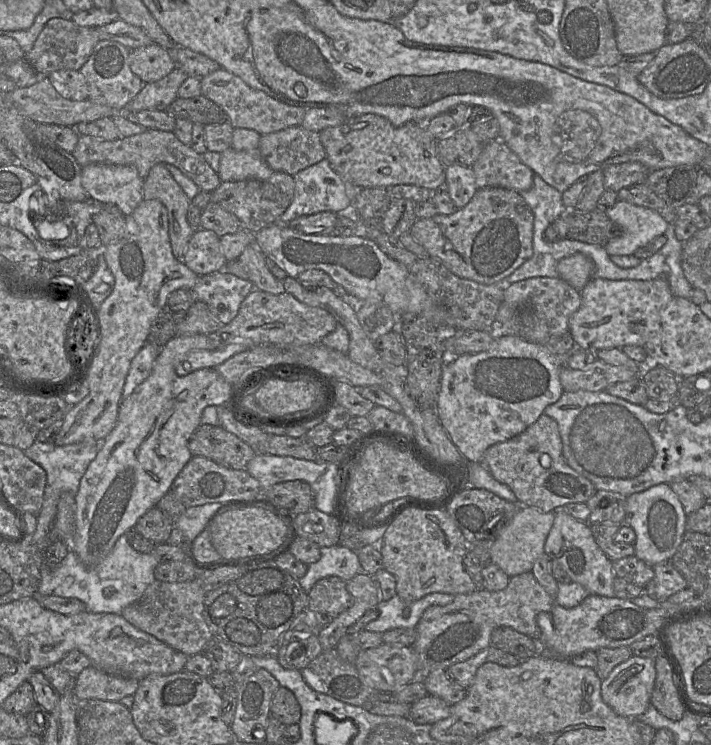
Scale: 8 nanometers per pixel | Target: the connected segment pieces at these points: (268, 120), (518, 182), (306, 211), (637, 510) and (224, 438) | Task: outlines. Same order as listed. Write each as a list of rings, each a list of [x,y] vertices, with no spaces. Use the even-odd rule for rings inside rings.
[[[222,68],[202,77],[200,86],[201,95],[225,112],[233,128],[251,129],[260,135],[300,126],[306,112],[304,107],[286,104],[249,87],[241,78]]]
[[[500,139],[485,143],[472,169],[478,189],[498,187],[519,193],[533,185],[534,172]]]
[[[326,158],[299,171],[293,178],[295,182],[293,200],[285,212],[279,217],[278,222],[280,224],[288,224],[300,216],[312,215],[320,212],[344,214],[350,211],[351,202],[346,194],[344,181],[331,168]]]
[[[669,484],[655,485],[627,497],[624,523],[632,527],[636,534],[634,555],[652,567],[670,561],[683,540],[687,517],[683,505]]]
[[[200,425],[191,435],[188,448],[193,456],[203,456],[220,466],[246,470],[256,451],[220,426]]]

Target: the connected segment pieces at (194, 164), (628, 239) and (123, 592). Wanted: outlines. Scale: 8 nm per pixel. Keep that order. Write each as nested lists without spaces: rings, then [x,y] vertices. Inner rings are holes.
[[[147,129],[145,132],[115,141],[105,141],[88,135],[80,135],[78,143],[71,153],[81,167],[89,164],[130,165],[134,166],[142,178],[146,178],[150,169],[158,163],[174,165],[193,180],[200,190],[214,191],[222,182],[203,154],[195,152],[189,145],[183,144],[173,132]]]
[[[626,201],[606,210],[606,216],[621,228],[621,235],[604,246],[609,256],[628,256],[663,235],[668,227],[666,220],[656,211]]]
[[[123,534],[117,539],[109,555],[94,567],[86,567],[74,551],[69,551],[54,570],[43,564],[38,595],[75,598],[86,605],[87,611],[121,615],[121,612],[137,602],[156,580],[154,571],[158,564],[153,552],[140,553],[134,550],[127,540],[127,535]]]

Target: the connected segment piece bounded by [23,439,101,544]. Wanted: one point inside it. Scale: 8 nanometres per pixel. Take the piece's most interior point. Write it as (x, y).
(65, 465)

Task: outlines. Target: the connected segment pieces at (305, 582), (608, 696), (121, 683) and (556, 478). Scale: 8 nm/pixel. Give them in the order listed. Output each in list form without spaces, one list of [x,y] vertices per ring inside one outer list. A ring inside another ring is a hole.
[[[341,546],[320,547],[320,559],[308,565],[306,574],[299,583],[308,593],[320,579],[336,576],[348,582],[362,571],[357,551]]]
[[[632,655],[602,681],[601,696],[615,713],[635,719],[651,704],[655,680],[655,659]]]
[[[90,665],[76,676],[74,696],[77,700],[98,699],[119,702],[134,695],[140,681],[109,675]]]
[[[543,413],[520,435],[489,447],[482,457],[482,465],[512,490],[520,505],[556,513],[565,505],[586,503],[597,492],[590,480],[567,464],[562,450],[557,422]]]

